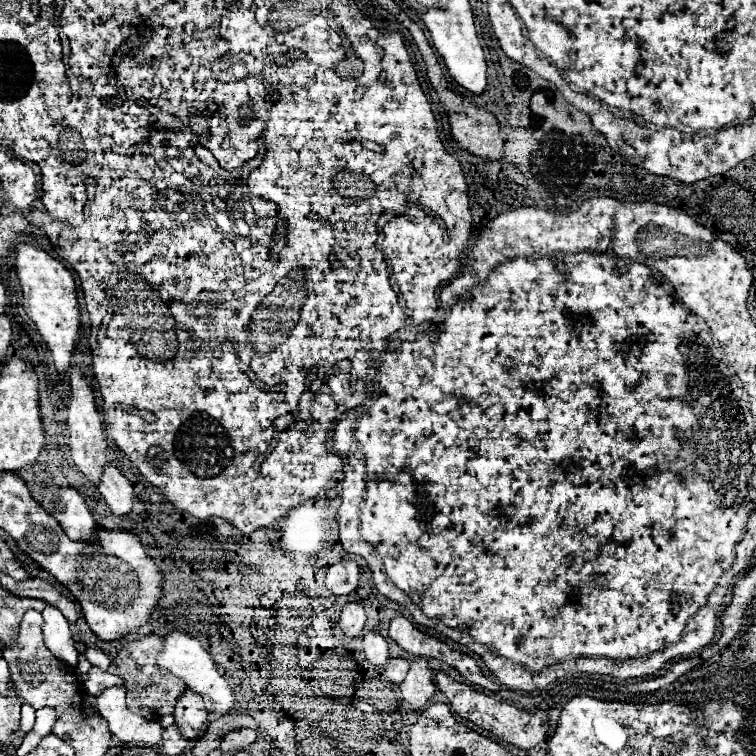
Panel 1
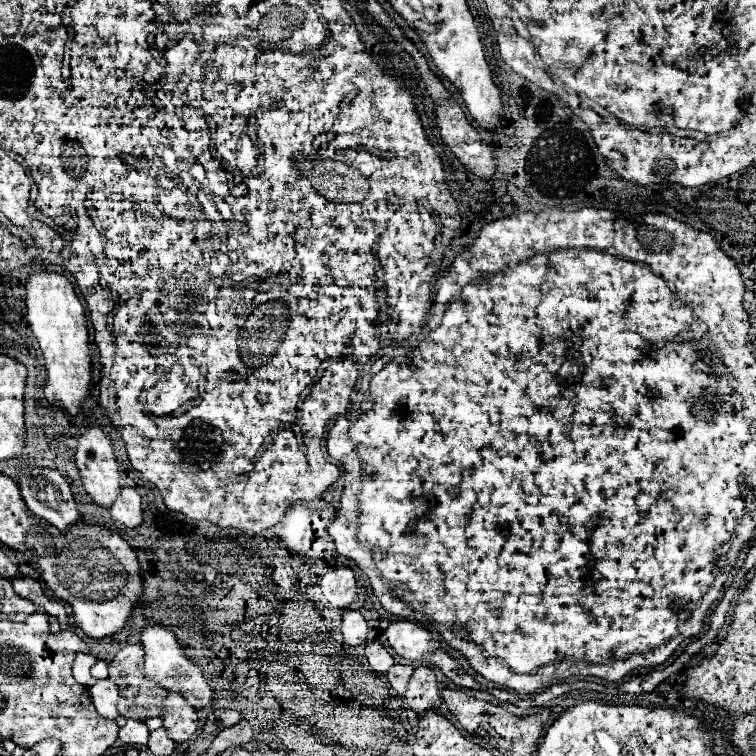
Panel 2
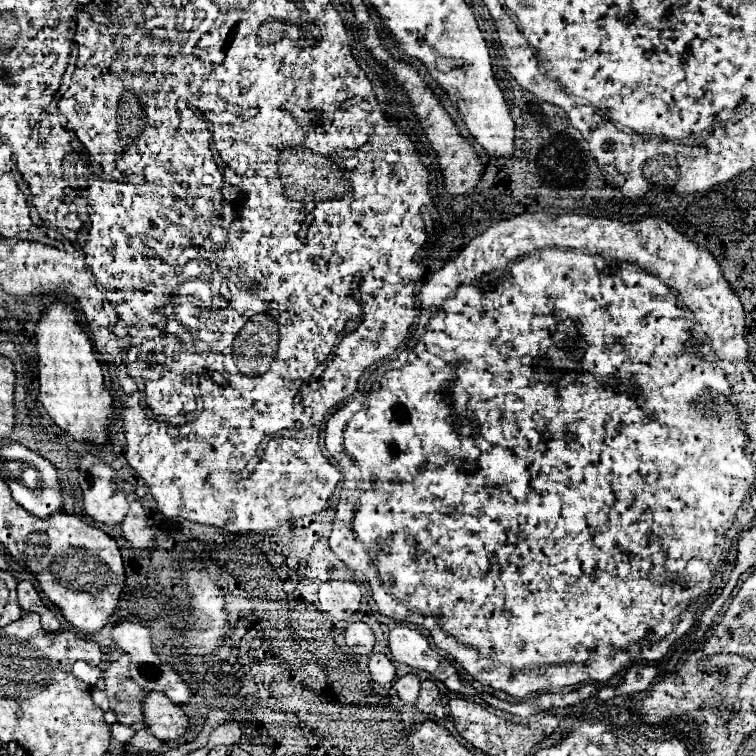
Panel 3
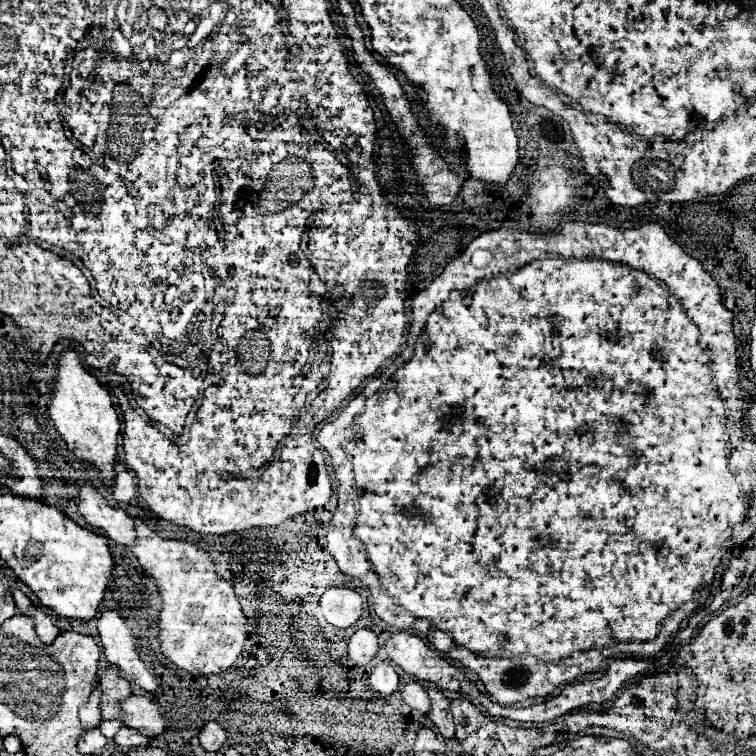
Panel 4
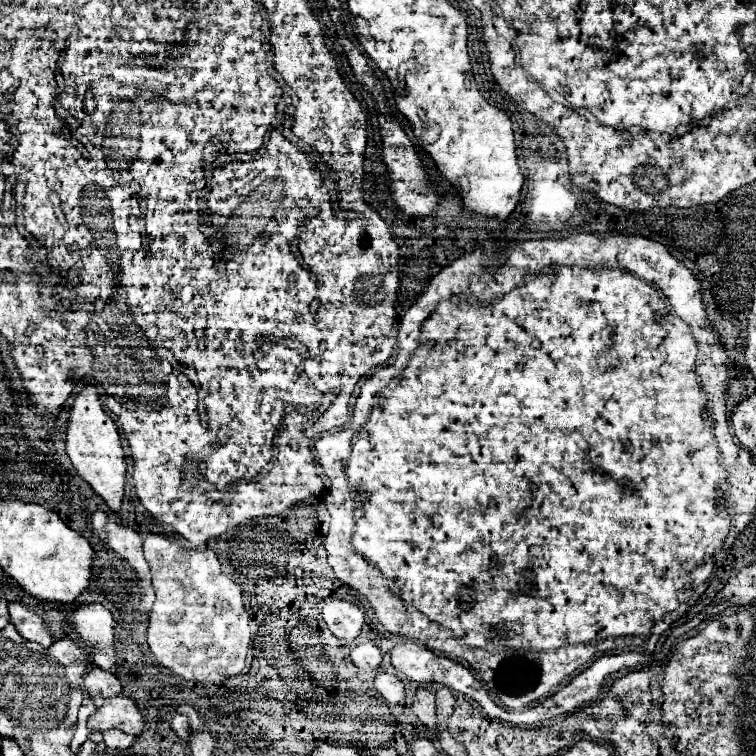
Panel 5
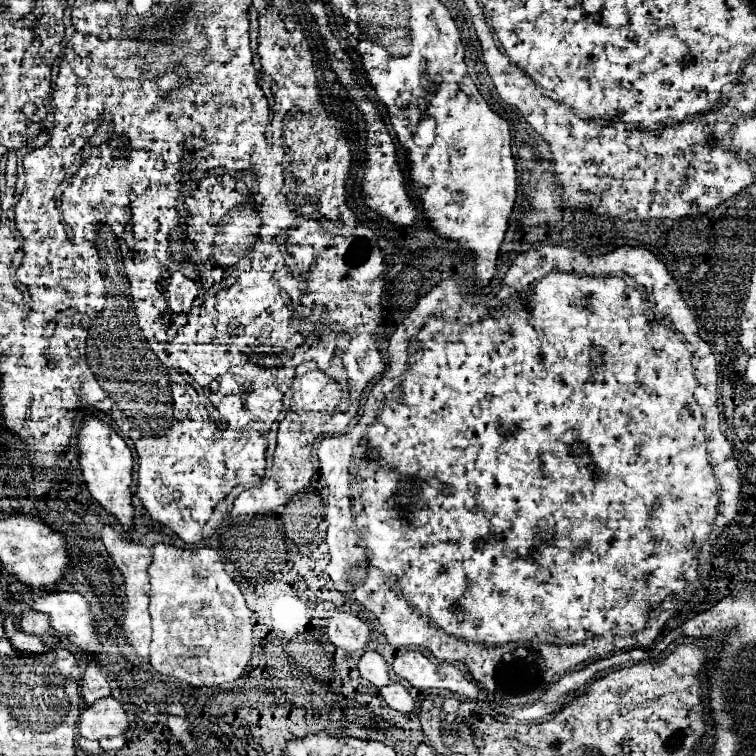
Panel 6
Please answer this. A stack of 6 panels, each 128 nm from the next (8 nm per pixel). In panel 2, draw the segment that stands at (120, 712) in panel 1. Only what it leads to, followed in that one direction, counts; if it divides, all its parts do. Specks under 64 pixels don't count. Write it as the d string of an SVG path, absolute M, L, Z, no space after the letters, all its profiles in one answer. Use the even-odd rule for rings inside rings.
M96 680L96 684L90 688L90 696L92 696L92 704L96 706L98 714L110 720L116 720L120 716L118 712L118 700L120 700L120 688L106 680ZM126 718L126 724L119 729L118 738L124 744L146 746L150 730L143 721L130 720Z

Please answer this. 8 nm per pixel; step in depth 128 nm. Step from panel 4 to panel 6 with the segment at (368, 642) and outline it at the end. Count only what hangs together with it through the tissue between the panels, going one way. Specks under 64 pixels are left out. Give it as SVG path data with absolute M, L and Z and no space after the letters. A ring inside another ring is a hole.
M376 650L362 652L362 656L358 660L358 670L360 670L360 674L368 682L372 682L378 688L384 686L384 684L390 684L390 676L388 676L386 662L384 662L384 658Z

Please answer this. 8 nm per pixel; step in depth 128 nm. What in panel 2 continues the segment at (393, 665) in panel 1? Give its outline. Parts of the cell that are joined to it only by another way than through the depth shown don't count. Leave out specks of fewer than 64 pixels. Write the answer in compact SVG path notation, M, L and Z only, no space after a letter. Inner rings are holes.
M394 664L394 666L386 672L386 678L388 678L388 682L392 684L392 688L394 688L398 694L404 694L404 688L406 688L408 678L412 676L412 672L414 672L412 666Z

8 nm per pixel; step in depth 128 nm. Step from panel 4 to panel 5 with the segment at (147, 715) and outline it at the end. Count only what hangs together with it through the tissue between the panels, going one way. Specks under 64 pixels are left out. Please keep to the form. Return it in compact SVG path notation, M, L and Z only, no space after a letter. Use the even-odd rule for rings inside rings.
M128 696L108 698L94 716L90 716L88 726L92 730L110 730L118 728L126 734L140 734L144 730L144 716L136 702Z

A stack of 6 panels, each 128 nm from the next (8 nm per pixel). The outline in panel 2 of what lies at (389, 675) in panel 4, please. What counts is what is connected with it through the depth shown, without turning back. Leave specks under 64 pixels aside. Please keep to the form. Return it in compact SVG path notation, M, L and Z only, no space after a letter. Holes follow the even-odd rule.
M378 640L366 642L364 654L368 656L368 662L372 664L372 670L375 672L384 672L385 674L395 664L394 657L382 644L378 644Z

